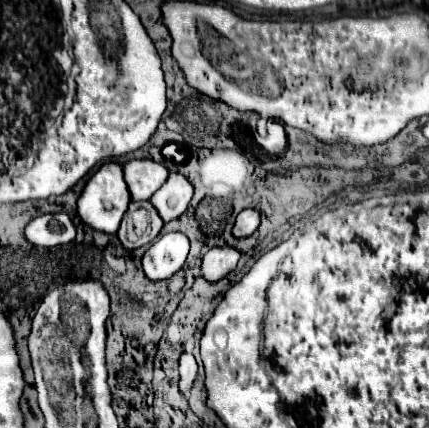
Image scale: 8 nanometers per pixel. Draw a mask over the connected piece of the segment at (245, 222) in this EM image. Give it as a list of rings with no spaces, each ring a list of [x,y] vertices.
[[[242,210],[238,216],[236,216],[236,222],[234,222],[234,228],[232,228],[232,234],[236,238],[246,238],[250,236],[260,224],[260,212],[258,210]]]

